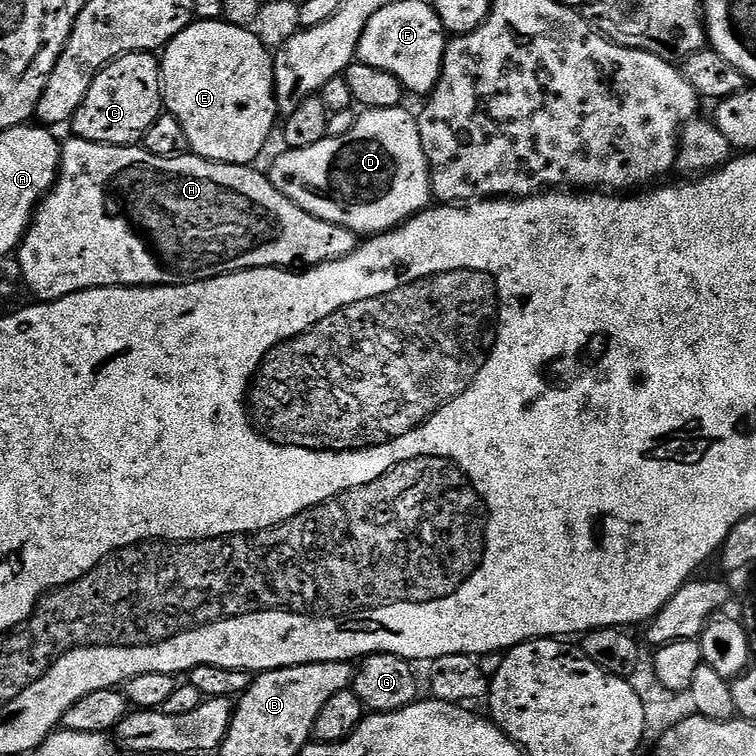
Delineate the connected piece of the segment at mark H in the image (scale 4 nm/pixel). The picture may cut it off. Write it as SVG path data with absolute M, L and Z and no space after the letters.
M68 138L60 149L60 174L56 185L48 191L47 196L36 205L32 214L32 223L28 225L28 233L20 242L20 272L24 275L24 284L33 292L40 302L60 300L75 292L85 292L91 288L143 288L145 286L163 286L165 284L193 284L203 280L212 280L216 276L226 276L229 272L246 272L250 268L283 268L291 269L292 264L315 266L331 260L341 260L343 256L358 247L357 233L348 228L338 226L334 222L319 220L314 214L302 210L286 194L282 194L273 186L271 179L255 167L246 164L223 164L217 160L207 160L195 154L158 158L158 154L150 154L142 146L131 144L95 144L89 140Z

